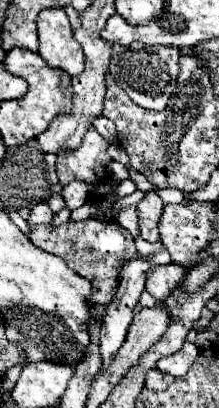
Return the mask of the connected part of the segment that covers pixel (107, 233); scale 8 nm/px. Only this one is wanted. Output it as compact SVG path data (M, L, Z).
M83 220L67 224L61 224L59 228L51 228L49 224L41 224L33 228L29 234L29 240L37 244L41 250L55 254L67 262L71 270L75 270L79 276L87 278L93 284L93 294L89 296L89 302L93 304L109 304L117 292L117 276L121 262L135 258L137 248L133 238L115 222L99 222L99 220Z

